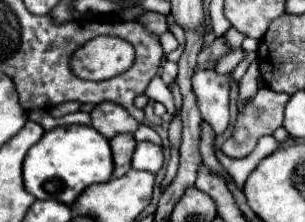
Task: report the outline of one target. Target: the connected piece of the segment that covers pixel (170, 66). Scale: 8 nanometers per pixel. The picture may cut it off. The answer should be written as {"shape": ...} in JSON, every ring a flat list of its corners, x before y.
{"shape":[[164,62,164,66,162,66,162,80,164,80,164,84,168,84,168,88,174,84,176,74,178,74,178,64,176,62]]}

